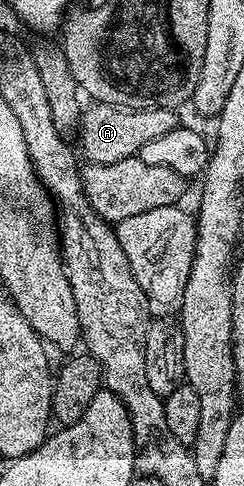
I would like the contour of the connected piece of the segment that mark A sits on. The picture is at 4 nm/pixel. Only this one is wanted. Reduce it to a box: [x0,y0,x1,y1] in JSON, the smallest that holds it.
[80,102,178,164]

